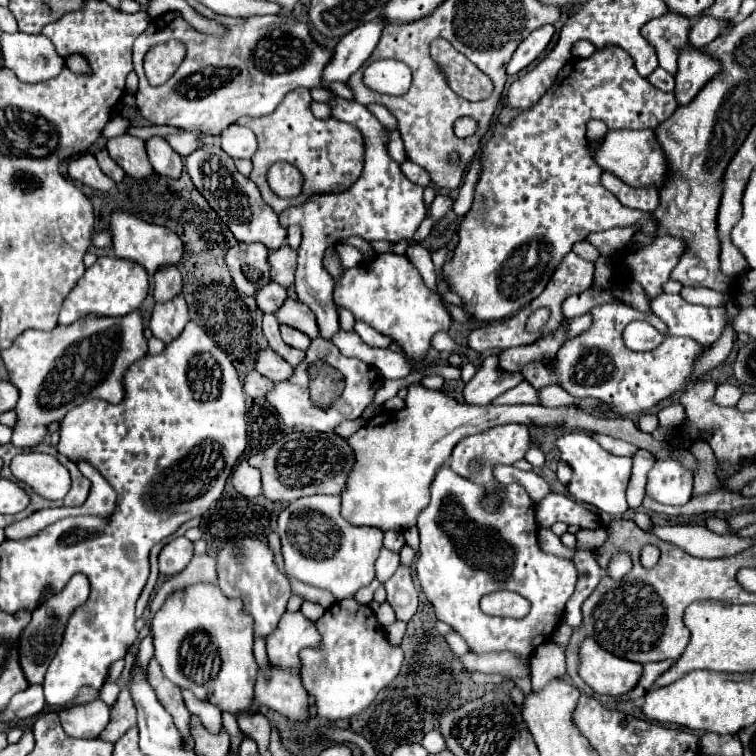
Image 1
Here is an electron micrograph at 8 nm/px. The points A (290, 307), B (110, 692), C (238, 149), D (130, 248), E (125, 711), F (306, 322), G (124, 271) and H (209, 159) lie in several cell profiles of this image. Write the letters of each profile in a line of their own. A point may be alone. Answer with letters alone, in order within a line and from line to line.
A F
B
C
D
E
G
H

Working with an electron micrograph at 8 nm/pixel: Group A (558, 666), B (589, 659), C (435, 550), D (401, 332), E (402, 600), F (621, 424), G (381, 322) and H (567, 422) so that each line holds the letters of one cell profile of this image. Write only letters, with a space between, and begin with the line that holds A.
A
B
C
D G
E
F H

